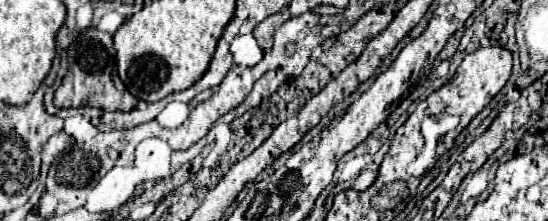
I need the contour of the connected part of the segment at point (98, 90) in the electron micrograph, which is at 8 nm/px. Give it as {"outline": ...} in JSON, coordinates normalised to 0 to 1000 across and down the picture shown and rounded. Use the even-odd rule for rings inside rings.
{"outline":[[[175,122],[150,140],[124,222],[128,321],[117,348],[109,403],[99,430],[102,484],[179,484],[193,502],[237,502],[248,484],[252,448],[237,430],[212,321],[212,231],[204,204],[204,158],[182,149]]]}

